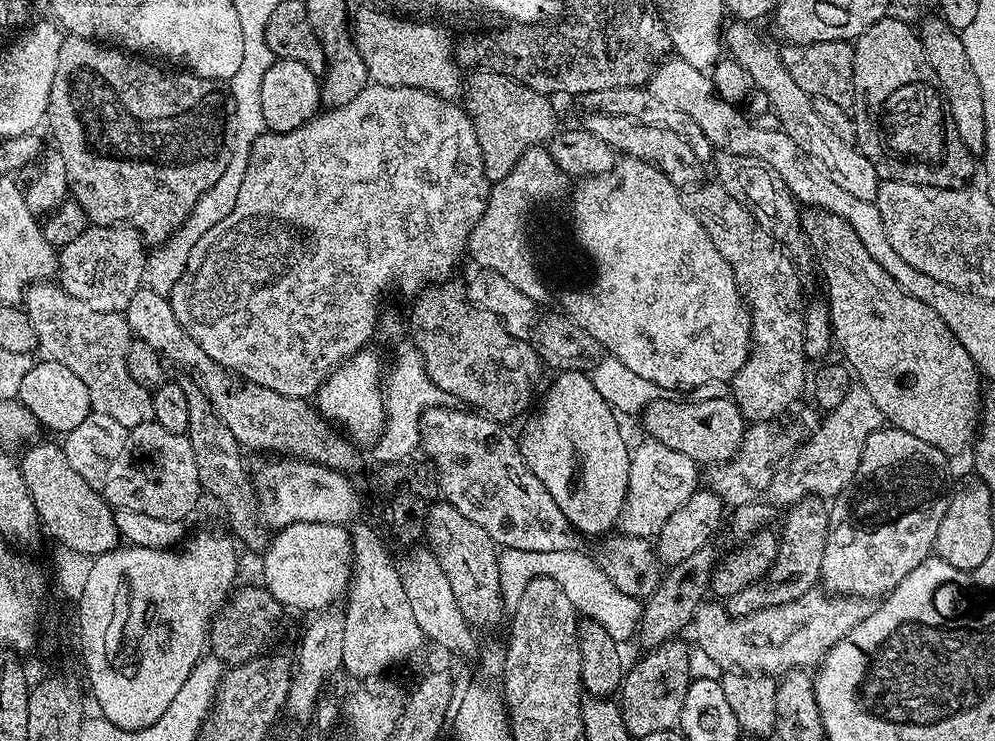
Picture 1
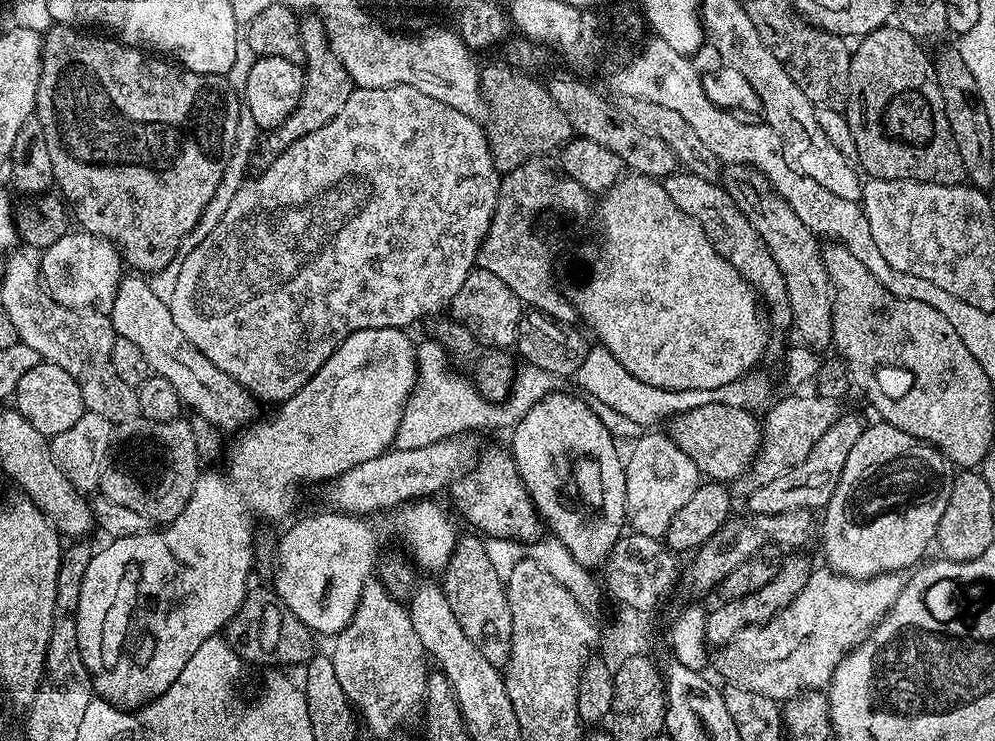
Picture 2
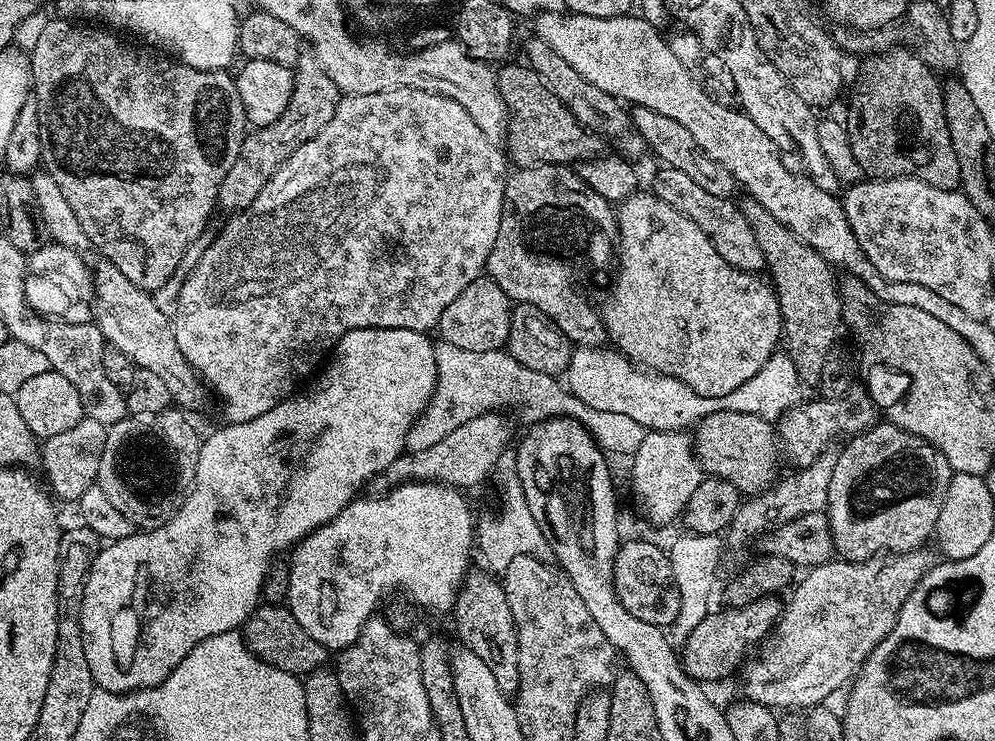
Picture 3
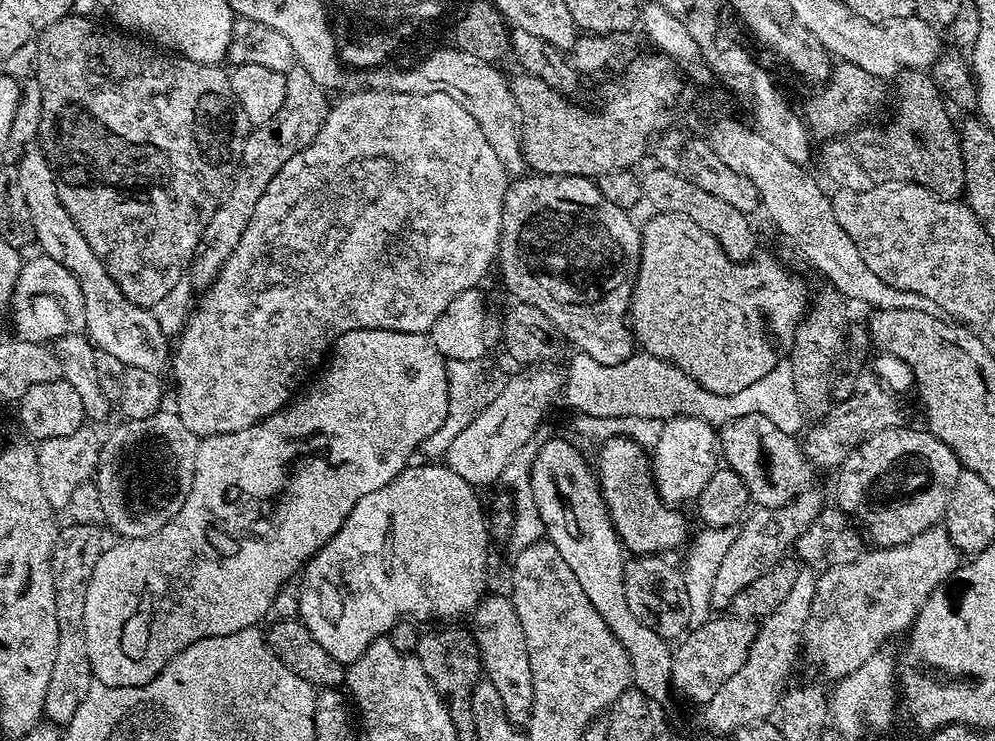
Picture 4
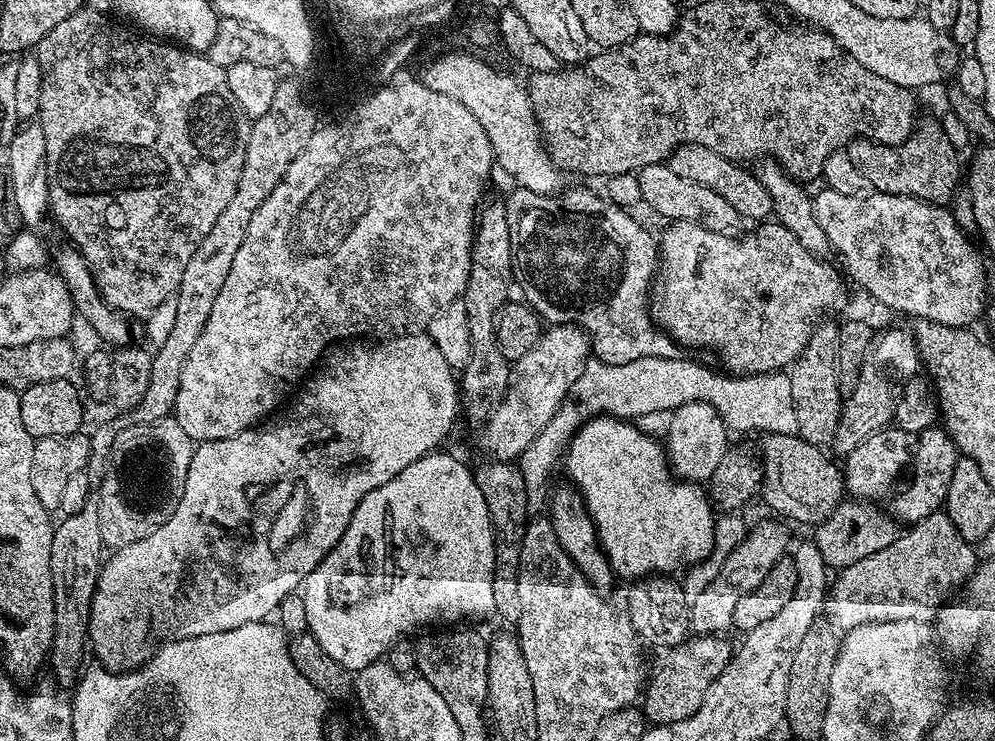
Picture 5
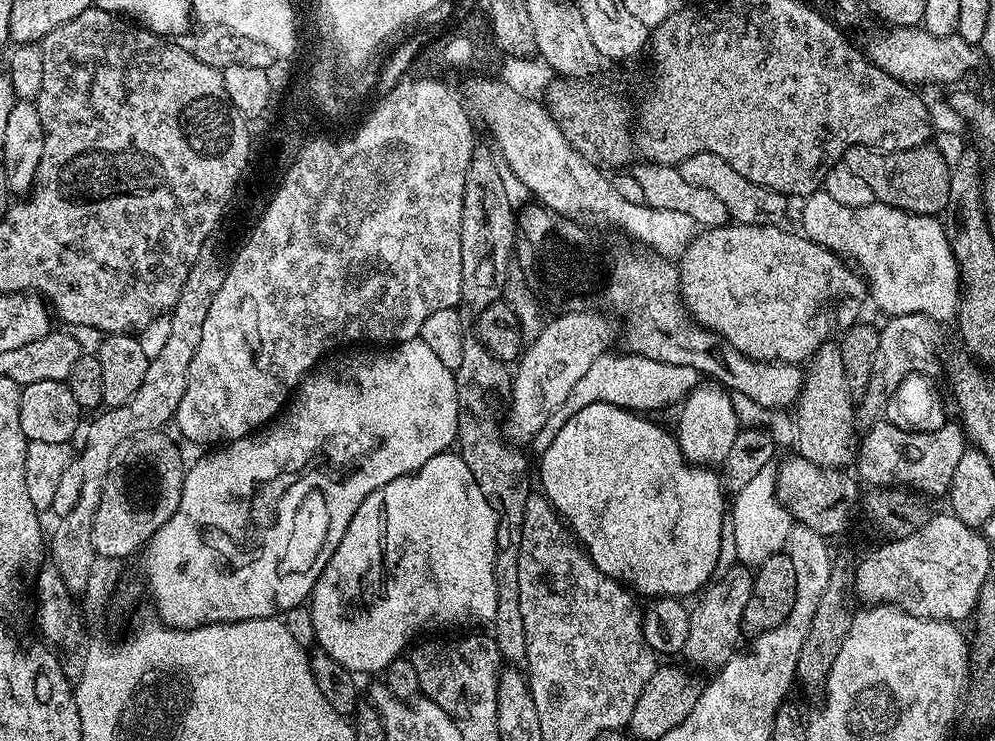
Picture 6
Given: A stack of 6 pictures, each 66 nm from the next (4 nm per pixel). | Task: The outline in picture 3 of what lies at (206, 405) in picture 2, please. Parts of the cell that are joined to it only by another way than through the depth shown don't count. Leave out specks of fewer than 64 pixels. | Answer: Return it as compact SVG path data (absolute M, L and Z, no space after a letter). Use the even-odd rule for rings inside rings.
M97 259L92 268L94 285L94 323L100 327L105 341L132 360L137 369L145 368L150 374L158 374L166 382L173 401L181 409L196 408L204 400L206 385L195 370L186 362L182 350L178 350L176 330L173 321L156 305L157 297L143 292L118 266L109 260Z

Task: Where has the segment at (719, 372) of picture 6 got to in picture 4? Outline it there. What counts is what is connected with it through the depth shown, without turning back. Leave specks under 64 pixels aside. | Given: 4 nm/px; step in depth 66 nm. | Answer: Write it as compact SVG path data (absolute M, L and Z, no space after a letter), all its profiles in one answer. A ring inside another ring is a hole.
M524 174L513 179L506 190L506 198L502 206L502 226L500 227L500 251L498 253L498 270L508 287L508 292L521 304L538 306L546 318L556 327L557 333L573 344L576 350L586 353L595 362L606 366L626 362L634 354L634 337L628 319L628 304L632 301L632 282L634 279L634 261L640 255L640 233L638 224L631 220L625 209L614 206L606 194L596 184L595 179L587 176L542 176L539 174Z

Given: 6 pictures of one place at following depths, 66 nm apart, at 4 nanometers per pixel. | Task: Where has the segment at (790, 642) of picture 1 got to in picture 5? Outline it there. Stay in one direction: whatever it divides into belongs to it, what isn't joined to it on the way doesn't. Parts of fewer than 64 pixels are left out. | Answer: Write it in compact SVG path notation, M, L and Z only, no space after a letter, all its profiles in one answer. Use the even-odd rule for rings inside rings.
M941 510L922 518L911 525L886 550L878 550L870 554L870 558L862 558L862 562L854 562L854 566L839 569L840 576L831 581L826 597L826 616L833 625L844 630L851 630L863 624L886 622L887 620L920 620L928 611L931 613L945 599L951 588L959 589L968 577L976 570L978 555L969 541L958 534L954 522L950 522L947 511Z

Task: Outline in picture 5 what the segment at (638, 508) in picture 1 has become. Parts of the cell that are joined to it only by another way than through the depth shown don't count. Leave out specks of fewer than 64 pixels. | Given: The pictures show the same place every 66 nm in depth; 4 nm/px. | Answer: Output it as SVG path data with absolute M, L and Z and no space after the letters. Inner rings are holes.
M690 402L673 410L674 418L666 437L669 465L679 479L689 482L707 482L714 474L718 462L728 453L730 429L724 417L706 402Z

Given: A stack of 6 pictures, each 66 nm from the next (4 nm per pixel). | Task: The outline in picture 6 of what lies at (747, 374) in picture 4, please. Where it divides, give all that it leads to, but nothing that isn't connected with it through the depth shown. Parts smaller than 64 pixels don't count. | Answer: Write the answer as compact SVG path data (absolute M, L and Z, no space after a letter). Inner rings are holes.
M732 222L725 227L704 230L693 236L688 243L688 249L678 260L680 298L684 301L689 316L696 323L718 333L722 338L726 338L730 342L730 346L734 346L742 354L746 354L755 360L777 360L783 364L803 365L819 350L821 344L831 337L828 335L832 332L832 324L837 324L837 329L843 330L852 327L861 319L860 311L864 308L864 300L866 304L866 281L859 271L854 270L849 261L835 256L830 250L826 250L821 244L815 244L799 231L787 232L786 229L787 227L778 224L737 224Z

